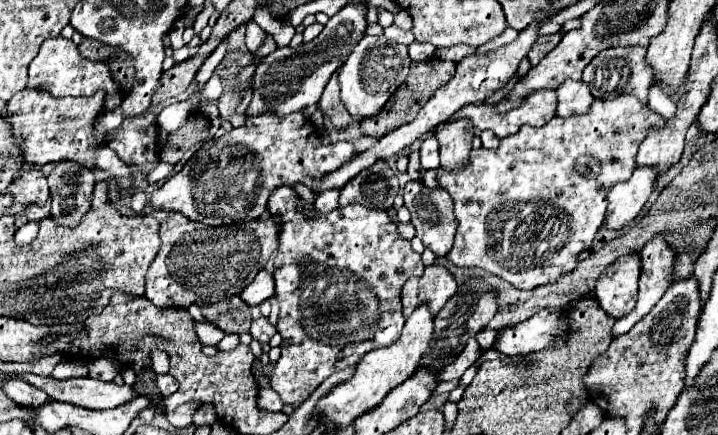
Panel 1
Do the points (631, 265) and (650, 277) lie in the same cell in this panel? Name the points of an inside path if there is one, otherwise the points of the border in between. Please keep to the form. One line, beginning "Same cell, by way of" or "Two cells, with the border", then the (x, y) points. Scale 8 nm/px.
Two cells, with the border (616, 321), (630, 314), (636, 306), (638, 281), (641, 275), (640, 253)

